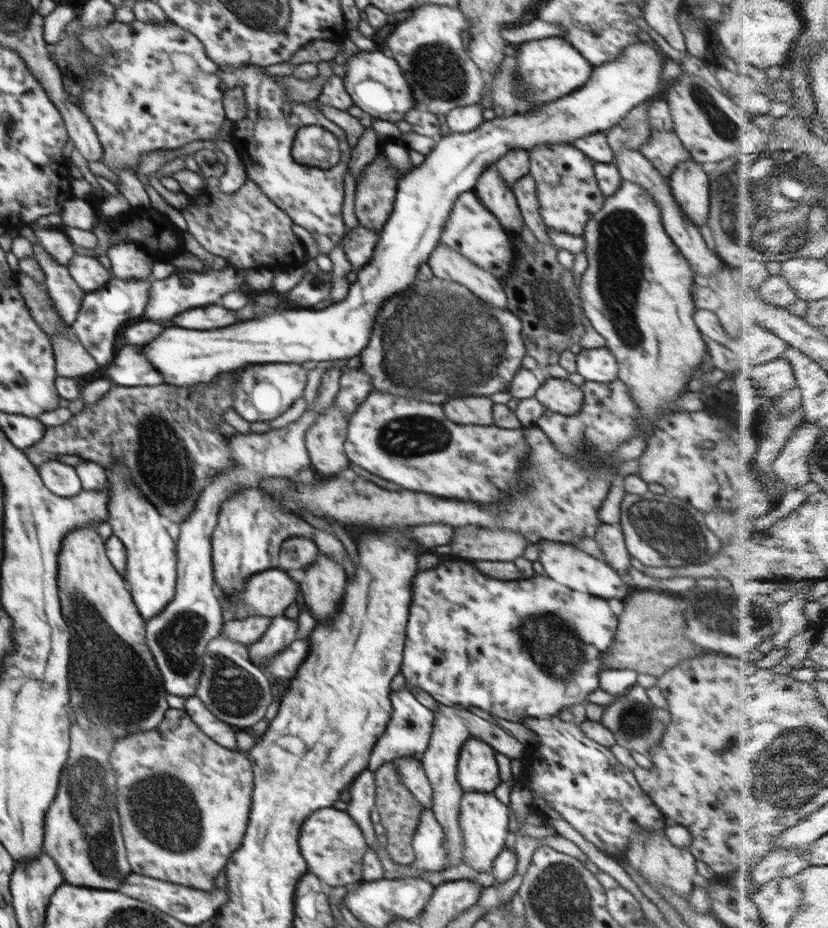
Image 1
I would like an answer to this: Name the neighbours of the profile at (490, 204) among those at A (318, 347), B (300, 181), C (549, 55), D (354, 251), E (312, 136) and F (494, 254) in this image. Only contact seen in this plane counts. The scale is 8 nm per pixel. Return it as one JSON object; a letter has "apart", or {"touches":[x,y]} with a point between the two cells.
{"A":{"touches":[480,175]},"B":"apart","C":"apart","D":"apart","E":"apart","F":{"touches":[488,210]}}

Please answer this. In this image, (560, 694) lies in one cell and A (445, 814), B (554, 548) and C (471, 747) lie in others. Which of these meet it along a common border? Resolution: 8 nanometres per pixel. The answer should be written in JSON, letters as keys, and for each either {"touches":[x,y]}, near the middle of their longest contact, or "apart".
{"A":{"touches":[445,705]},"B":{"touches":[574,589]},"C":"apart"}

